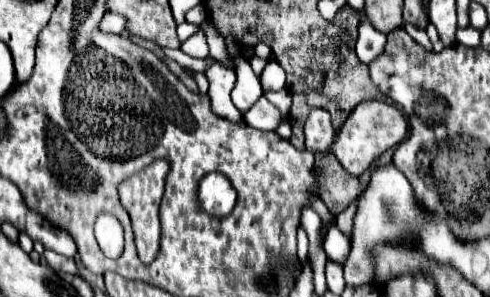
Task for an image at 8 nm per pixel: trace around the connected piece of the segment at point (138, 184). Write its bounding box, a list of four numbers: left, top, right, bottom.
[118,159,170,263]

